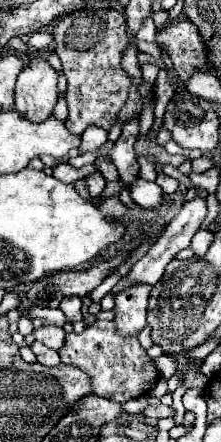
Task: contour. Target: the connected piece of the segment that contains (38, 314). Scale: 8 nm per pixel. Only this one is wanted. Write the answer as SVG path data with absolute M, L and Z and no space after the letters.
M32 306L27 309L26 312L28 317L39 318L43 321L44 324L52 324L59 327L63 327L66 322L68 322L66 316L63 312L57 308L40 308L37 306Z

